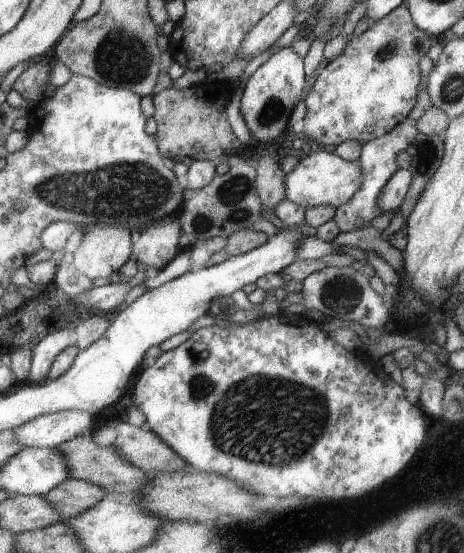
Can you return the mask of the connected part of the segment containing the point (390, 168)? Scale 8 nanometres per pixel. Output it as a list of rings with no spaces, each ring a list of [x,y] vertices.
[[[408,116],[402,123],[394,127],[392,131],[388,131],[385,135],[363,144],[358,160],[363,170],[361,190],[358,191],[348,203],[337,208],[333,218],[341,232],[360,229],[364,221],[371,221],[373,218],[376,218],[376,216],[382,216],[383,213],[378,208],[377,200],[380,199],[385,184],[400,170],[396,163],[396,155],[407,150],[416,136],[418,136],[418,133],[420,132],[417,129],[415,120]]]

